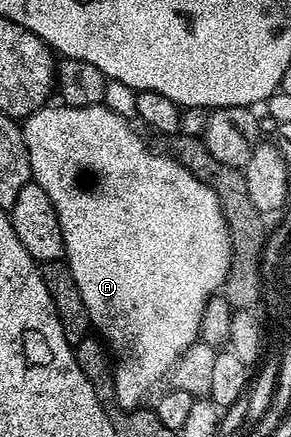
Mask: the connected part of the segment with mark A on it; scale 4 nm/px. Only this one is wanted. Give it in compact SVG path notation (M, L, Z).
M103 104L81 106L80 108L51 107L44 106L37 109L21 124L25 146L29 150L31 178L34 183L41 186L41 190L45 190L45 194L49 194L49 202L53 202L53 210L57 210L57 222L63 235L63 250L67 265L69 270L73 270L73 279L77 282L77 290L81 290L81 298L85 301L85 310L89 310L92 329L98 333L113 357L114 403L120 409L135 410L142 405L139 403L146 398L147 391L162 376L164 379L185 354L185 350L189 350L192 344L200 339L201 314L205 310L207 301L216 295L227 282L227 271L231 265L229 230L217 194L213 194L213 190L209 190L209 186L205 186L205 182L193 178L193 174L189 174L189 170L185 170L185 166L181 166L178 160L167 154L162 156L161 153L147 148L146 142L130 128L131 124L122 116Z

